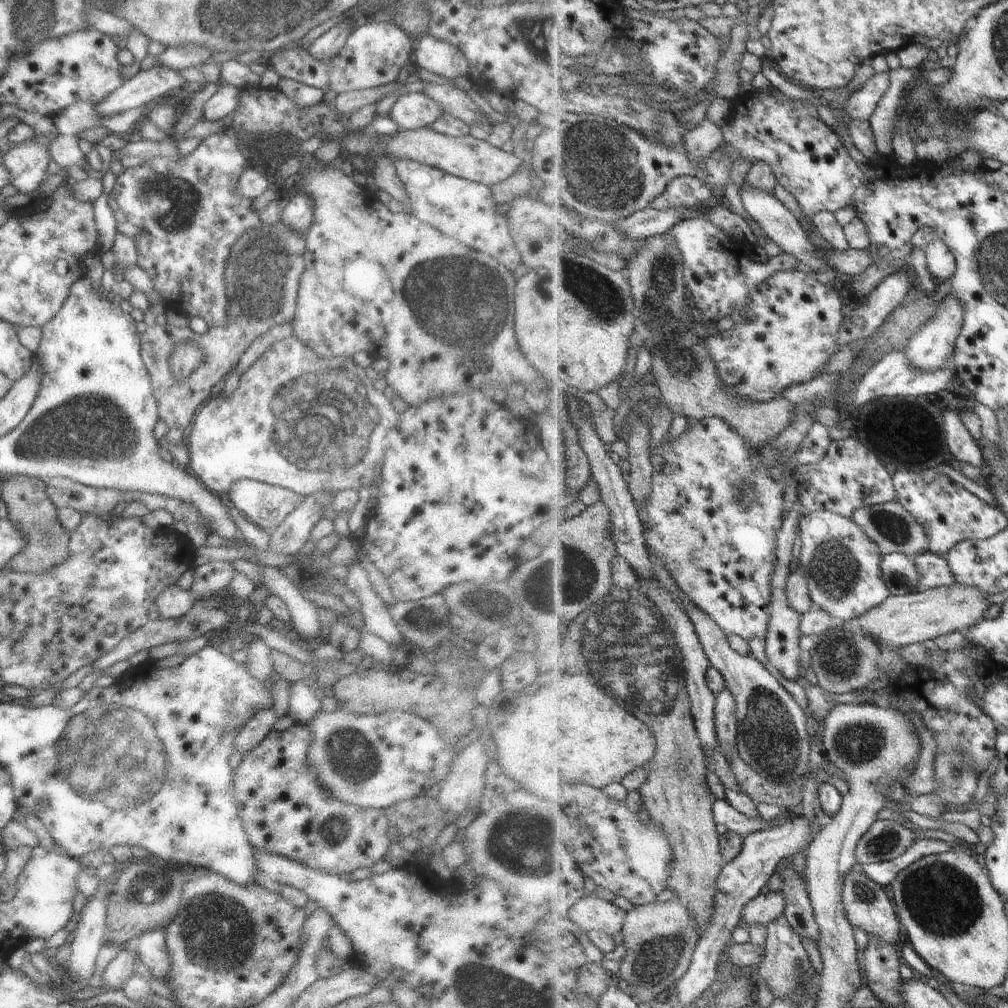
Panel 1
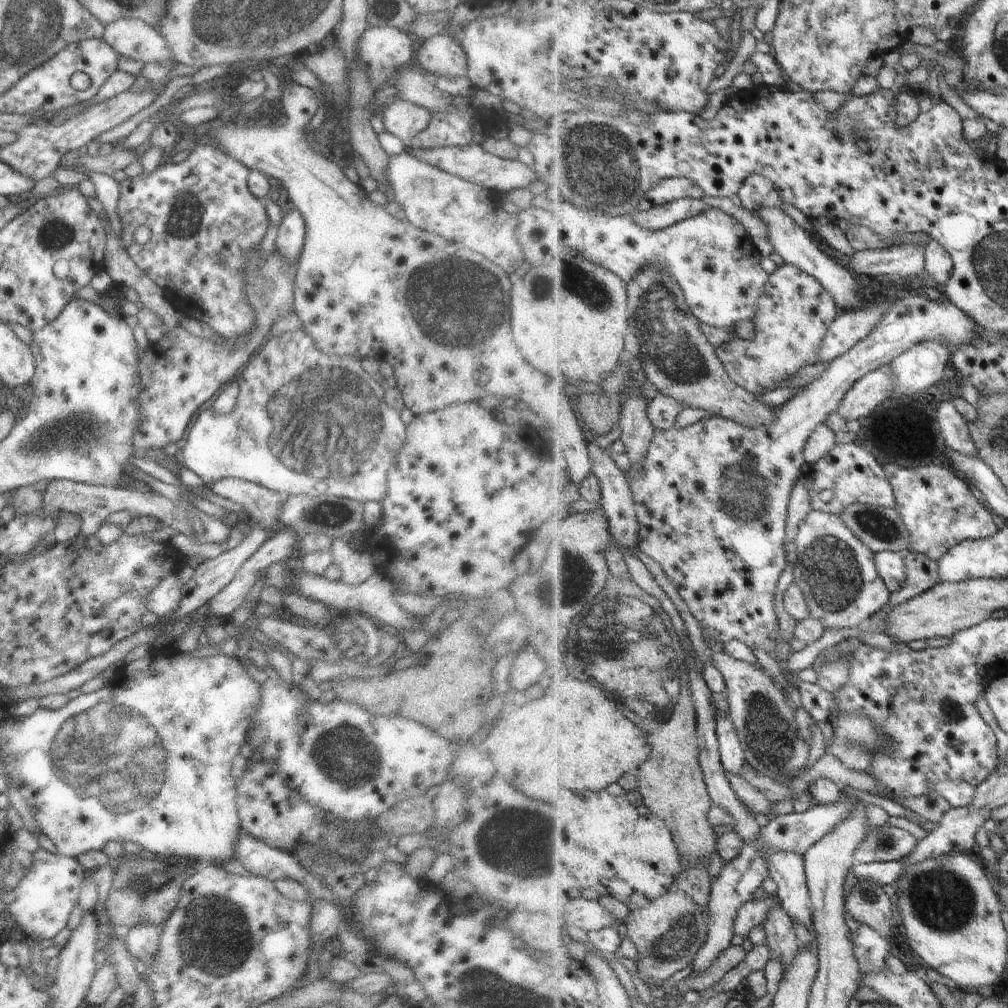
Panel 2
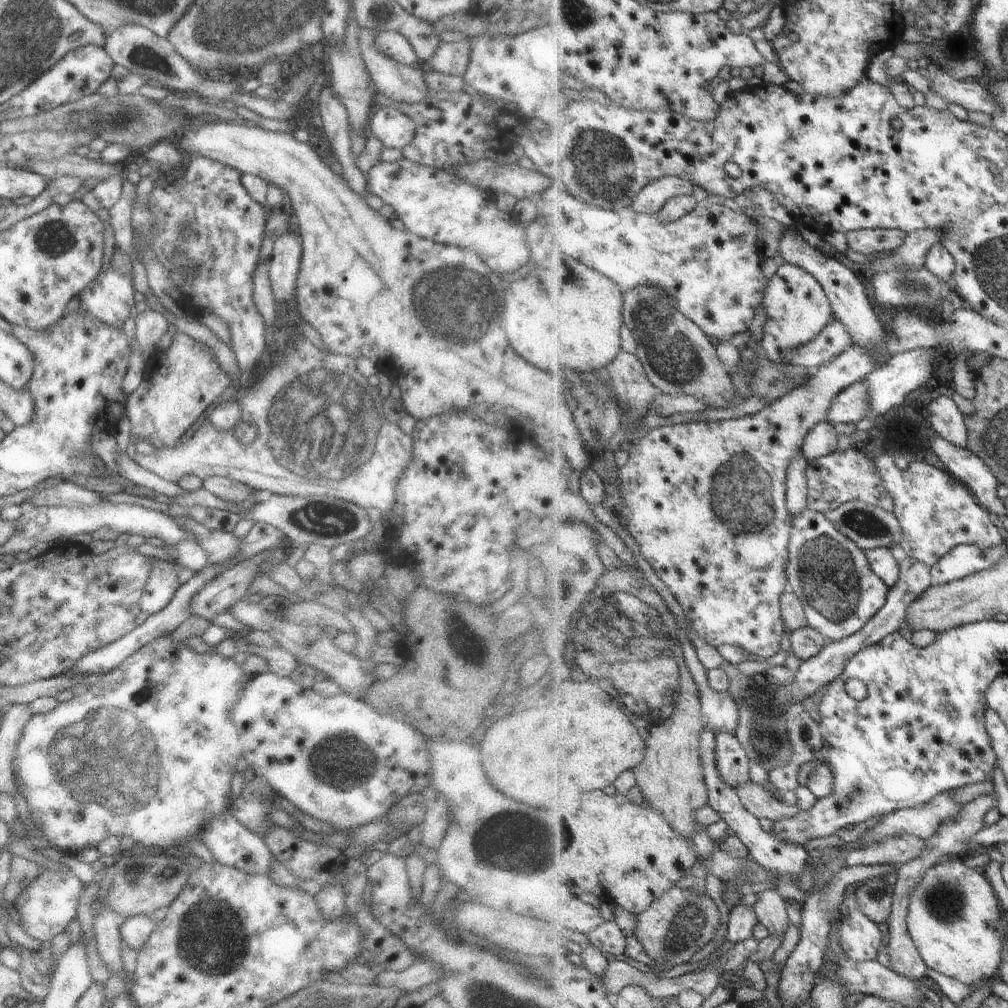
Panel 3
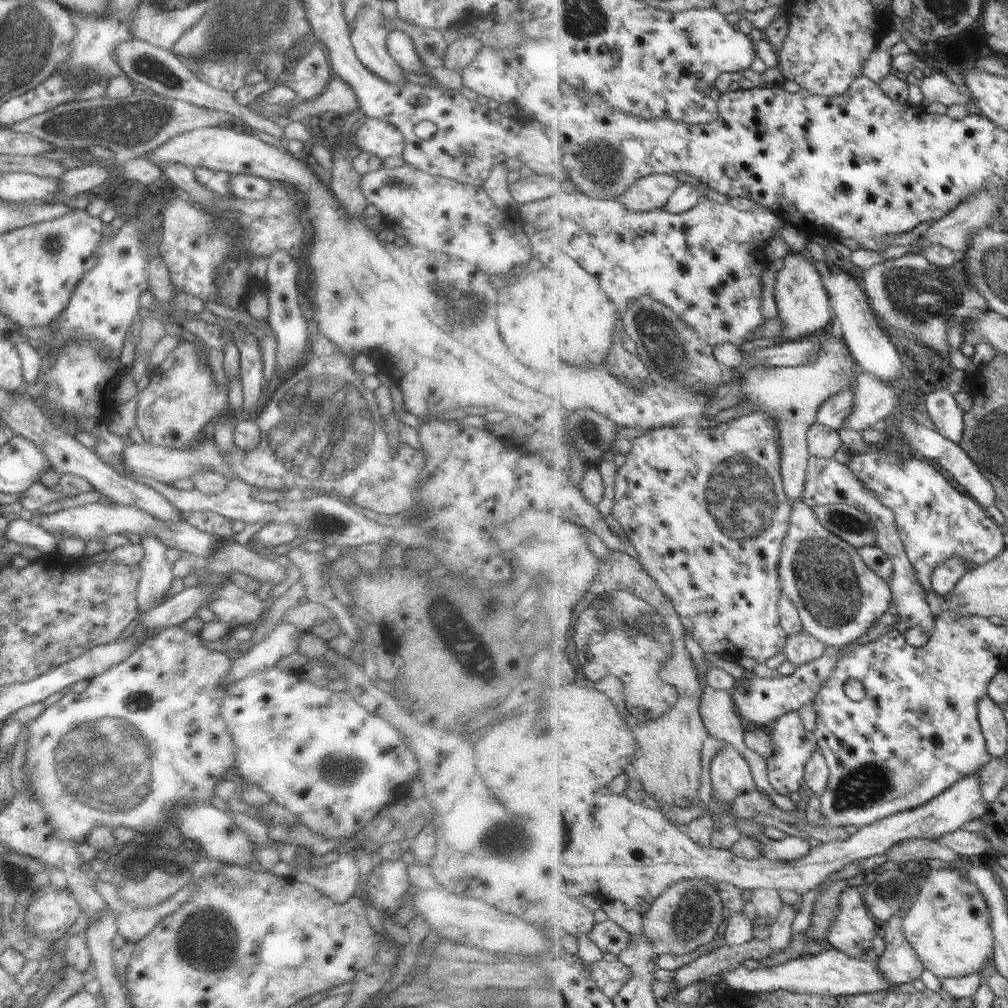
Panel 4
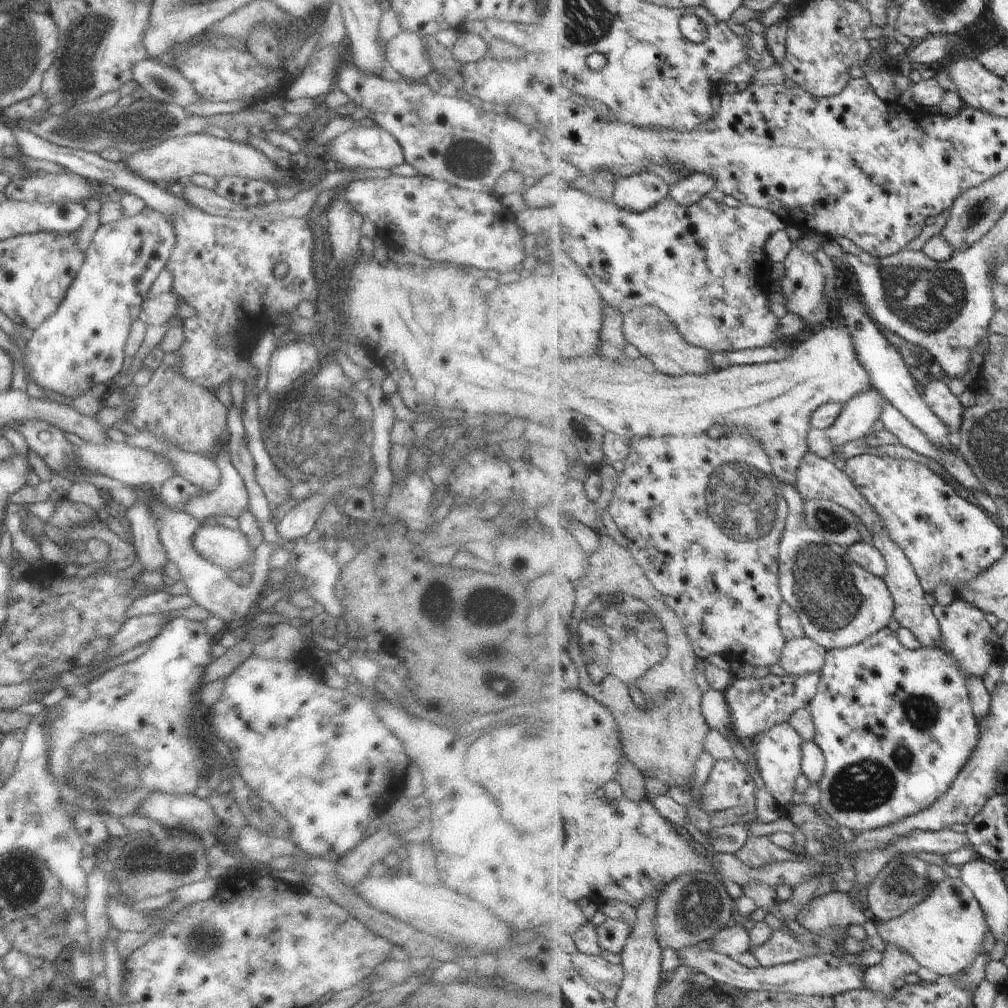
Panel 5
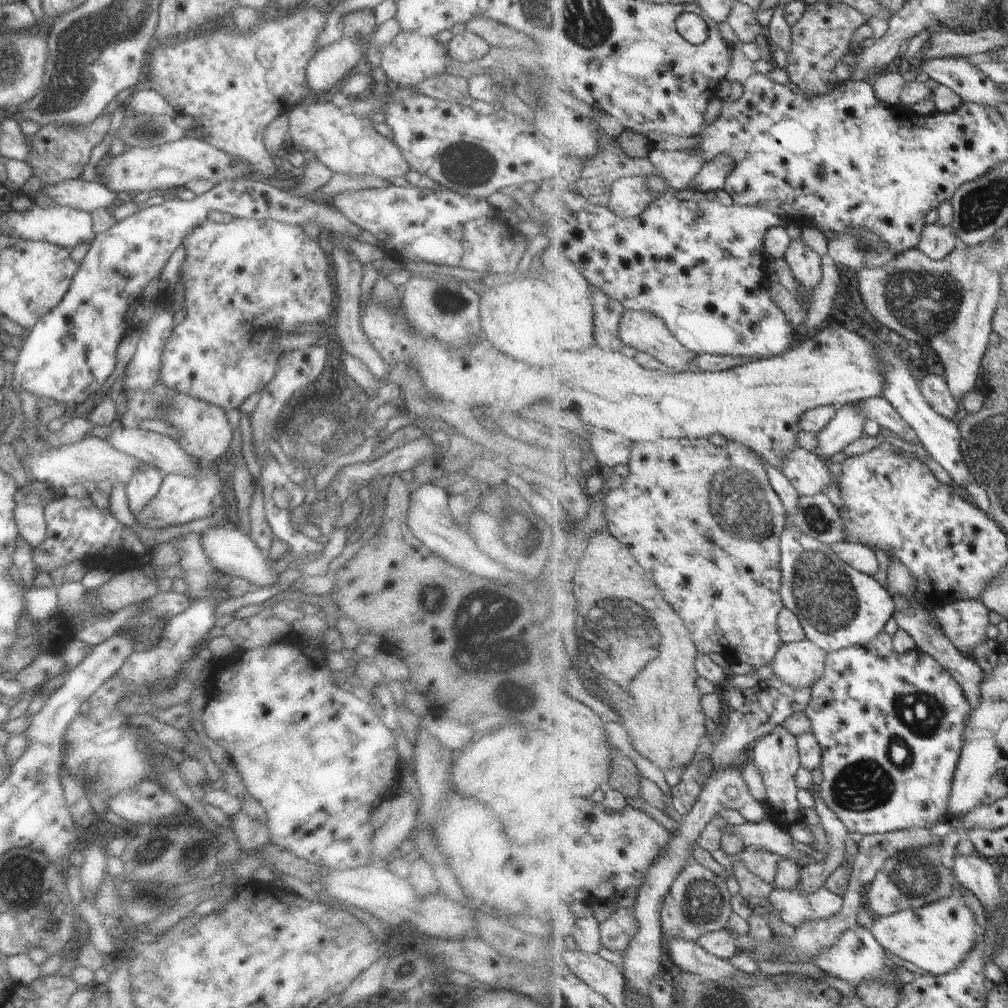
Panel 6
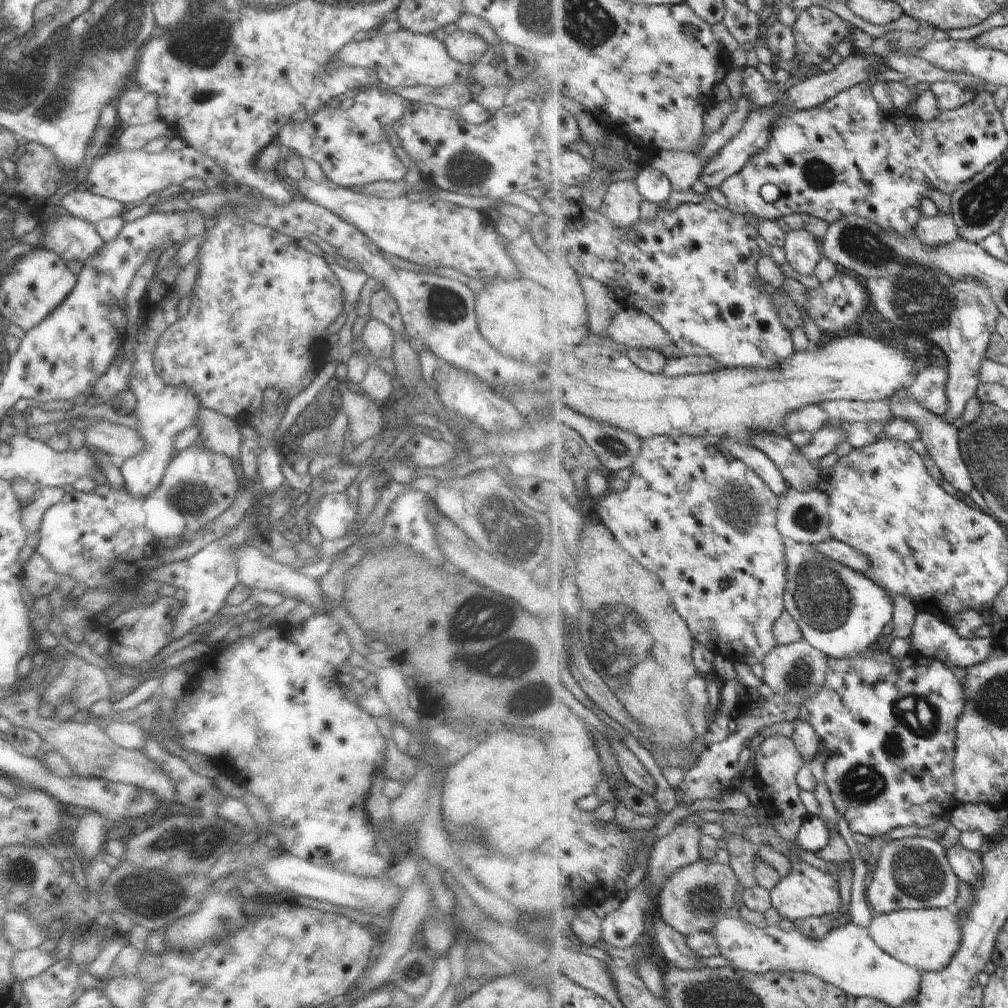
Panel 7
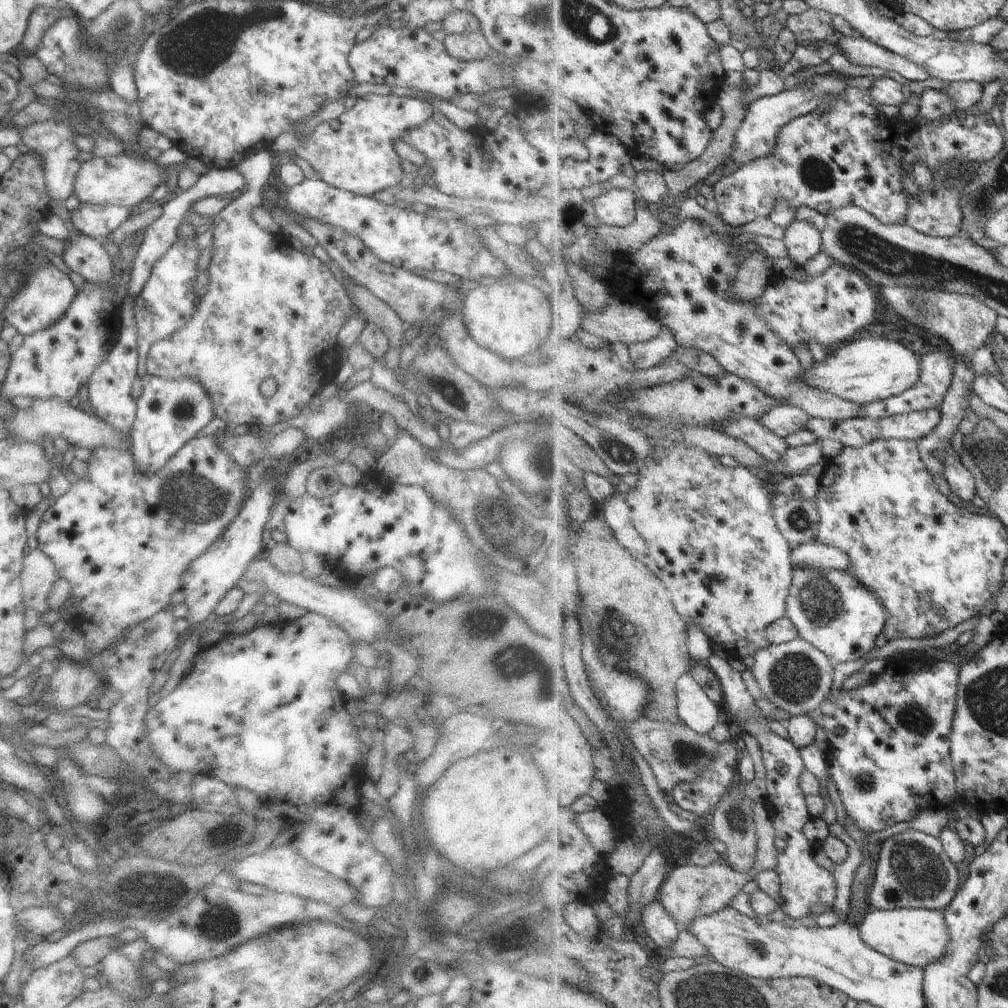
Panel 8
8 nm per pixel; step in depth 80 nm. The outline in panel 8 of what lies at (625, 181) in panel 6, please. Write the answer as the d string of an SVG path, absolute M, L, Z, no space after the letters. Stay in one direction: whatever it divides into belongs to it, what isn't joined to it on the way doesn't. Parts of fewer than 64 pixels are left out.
M613 188L592 200L593 212L600 225L627 227L635 222L640 213L636 207L638 200L634 188Z

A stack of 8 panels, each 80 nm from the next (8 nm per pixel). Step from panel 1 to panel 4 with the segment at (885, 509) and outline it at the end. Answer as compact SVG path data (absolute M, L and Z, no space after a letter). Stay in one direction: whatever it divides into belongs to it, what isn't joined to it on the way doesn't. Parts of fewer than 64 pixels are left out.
M848 504L823 505L814 508L825 528L852 544L856 549L875 547L878 532L872 518L860 508Z

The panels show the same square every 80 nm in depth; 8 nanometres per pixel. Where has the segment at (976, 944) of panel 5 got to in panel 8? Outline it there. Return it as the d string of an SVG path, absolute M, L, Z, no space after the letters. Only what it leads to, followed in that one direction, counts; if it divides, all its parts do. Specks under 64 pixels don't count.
M871 909L858 927L863 940L878 953L911 966L921 967L923 970L930 964L940 961L951 944L950 930L943 910Z

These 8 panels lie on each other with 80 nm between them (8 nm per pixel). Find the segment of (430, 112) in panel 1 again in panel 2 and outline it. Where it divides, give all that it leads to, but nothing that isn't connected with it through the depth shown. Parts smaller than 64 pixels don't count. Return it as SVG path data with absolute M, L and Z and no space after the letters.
M396 99L382 109L383 129L404 144L409 143L415 134L423 130L431 118L428 109L403 99Z

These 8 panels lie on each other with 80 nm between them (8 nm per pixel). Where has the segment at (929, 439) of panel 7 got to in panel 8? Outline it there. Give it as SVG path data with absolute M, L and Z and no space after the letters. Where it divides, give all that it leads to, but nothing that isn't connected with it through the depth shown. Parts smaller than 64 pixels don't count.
M949 445L946 448L946 455L942 461L945 465L944 478L949 482L951 490L961 500L971 502L977 493L976 480L972 472L969 472L969 469L963 464L960 454L957 454L955 448Z

